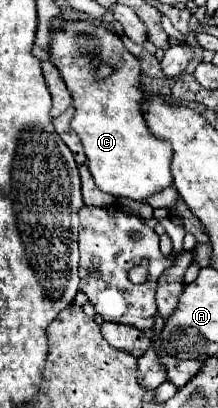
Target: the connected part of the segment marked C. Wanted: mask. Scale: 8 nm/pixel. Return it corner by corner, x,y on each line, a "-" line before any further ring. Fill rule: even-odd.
65,21
63,27
63,33
53,33
49,55
73,95
77,111
71,127
81,137
95,185
113,197
145,203
151,195
169,187
173,175
169,171
171,153
165,153
161,147
163,141
155,139
139,111
139,99
143,95
139,89
139,59
107,27
97,27
87,21
-
99,63
117,67
117,71
107,79
95,79
91,67

